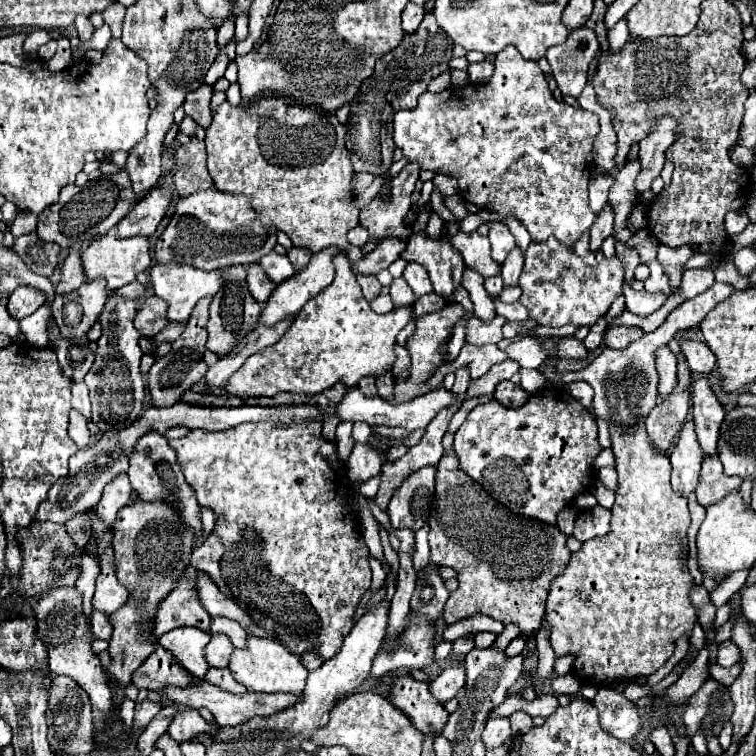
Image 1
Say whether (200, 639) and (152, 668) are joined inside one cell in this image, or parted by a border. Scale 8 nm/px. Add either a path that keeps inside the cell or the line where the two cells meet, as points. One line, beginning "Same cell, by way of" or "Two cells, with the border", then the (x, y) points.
Two cells, with the border (158, 642), (167, 651), (170, 651), (170, 654), (173, 654), (174, 658), (190, 674), (192, 674), (194, 678)

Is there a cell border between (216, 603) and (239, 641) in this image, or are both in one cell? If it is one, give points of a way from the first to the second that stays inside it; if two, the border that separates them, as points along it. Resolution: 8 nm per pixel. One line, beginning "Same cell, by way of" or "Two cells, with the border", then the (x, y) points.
Two cells, with the border (212, 618), (223, 616), (238, 621), (245, 628)

